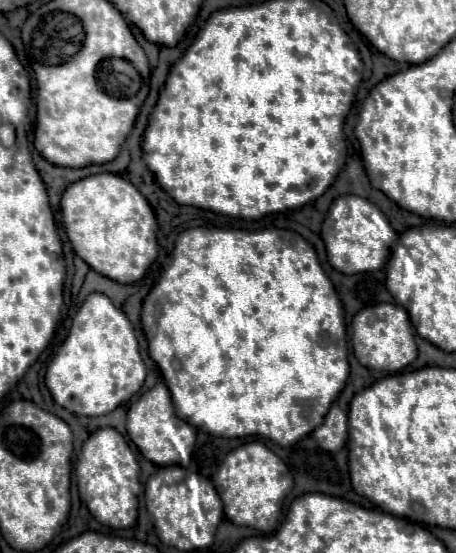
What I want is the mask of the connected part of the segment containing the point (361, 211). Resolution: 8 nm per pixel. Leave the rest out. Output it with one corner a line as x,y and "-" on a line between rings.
356,195
338,197
322,223
322,239
326,243
328,261
336,271
346,275
382,269
396,237
398,235
386,221
384,213
374,203

